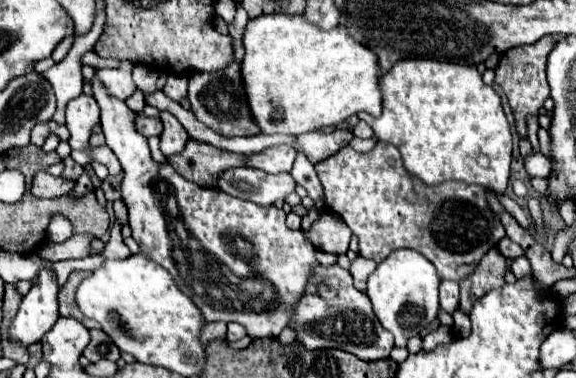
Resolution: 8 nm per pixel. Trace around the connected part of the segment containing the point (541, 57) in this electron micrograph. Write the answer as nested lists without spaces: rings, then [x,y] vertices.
[[[547,35],[547,37],[539,39],[535,45],[523,45],[523,47],[509,49],[503,55],[499,67],[495,69],[495,83],[501,85],[503,91],[507,93],[509,105],[515,113],[517,133],[523,139],[527,139],[527,117],[529,115],[539,117],[539,109],[543,107],[545,99],[549,97],[549,85],[545,79],[545,63],[547,63],[547,57],[553,51],[553,47],[555,47],[555,39]]]

